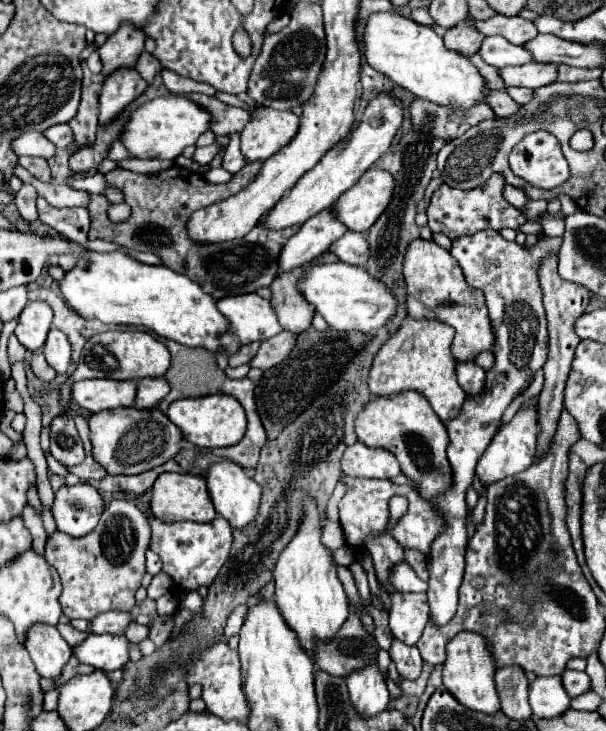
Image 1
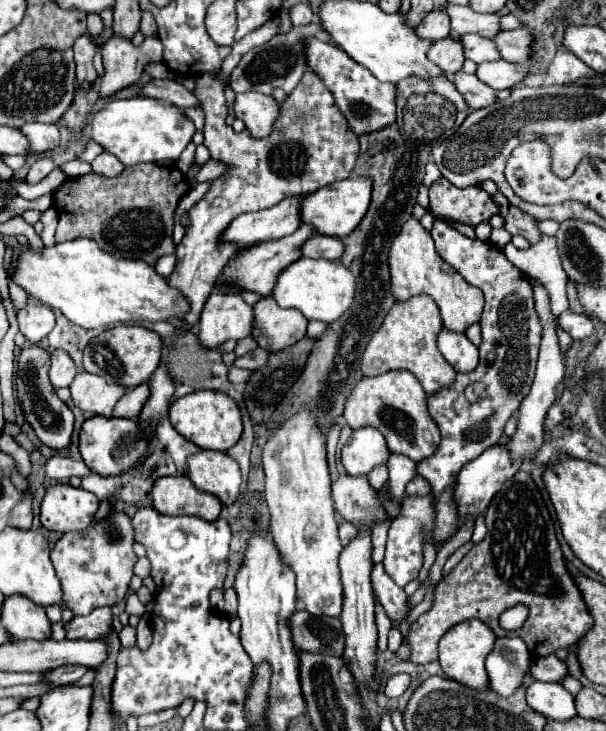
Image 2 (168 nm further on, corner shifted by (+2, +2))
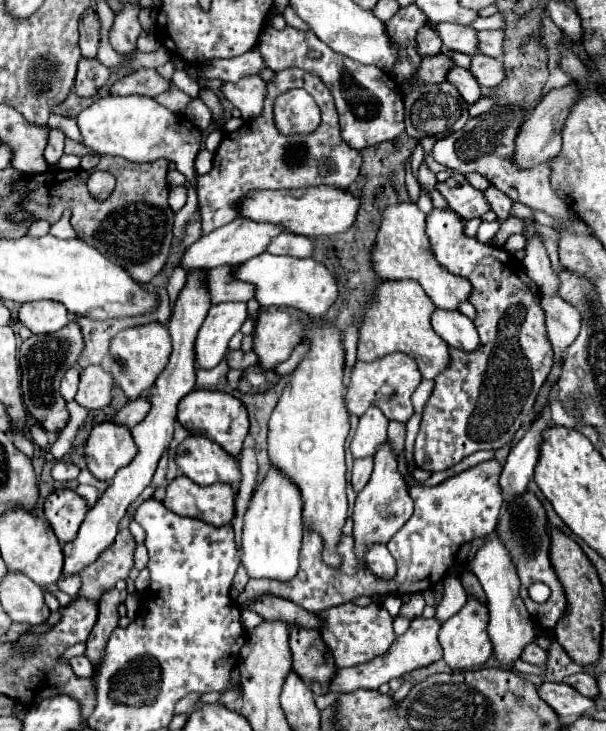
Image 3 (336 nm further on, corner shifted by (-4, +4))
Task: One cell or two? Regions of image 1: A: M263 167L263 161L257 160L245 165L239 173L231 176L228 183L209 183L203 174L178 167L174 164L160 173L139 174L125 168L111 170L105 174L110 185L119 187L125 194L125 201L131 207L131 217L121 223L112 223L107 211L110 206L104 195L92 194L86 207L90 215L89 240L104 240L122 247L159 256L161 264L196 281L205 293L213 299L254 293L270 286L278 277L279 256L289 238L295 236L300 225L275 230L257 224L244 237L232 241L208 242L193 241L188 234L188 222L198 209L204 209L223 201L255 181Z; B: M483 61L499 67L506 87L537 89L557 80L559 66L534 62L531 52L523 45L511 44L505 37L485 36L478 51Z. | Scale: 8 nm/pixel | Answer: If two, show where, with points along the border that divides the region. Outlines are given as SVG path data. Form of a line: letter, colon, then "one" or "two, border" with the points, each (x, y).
A: one
B: two, border (534, 62), (521, 65), (507, 65), (500, 70)

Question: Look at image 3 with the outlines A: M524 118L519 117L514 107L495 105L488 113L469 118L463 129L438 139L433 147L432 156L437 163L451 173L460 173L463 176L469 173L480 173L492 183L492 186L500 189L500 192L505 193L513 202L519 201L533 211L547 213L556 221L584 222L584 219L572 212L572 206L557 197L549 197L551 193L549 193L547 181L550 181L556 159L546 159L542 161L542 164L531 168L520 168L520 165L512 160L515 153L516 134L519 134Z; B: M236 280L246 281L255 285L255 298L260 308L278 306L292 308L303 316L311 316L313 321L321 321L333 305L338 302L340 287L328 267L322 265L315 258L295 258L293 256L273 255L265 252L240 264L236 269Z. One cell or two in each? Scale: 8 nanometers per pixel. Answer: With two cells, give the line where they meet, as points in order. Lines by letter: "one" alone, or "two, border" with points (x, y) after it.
A: one
B: one

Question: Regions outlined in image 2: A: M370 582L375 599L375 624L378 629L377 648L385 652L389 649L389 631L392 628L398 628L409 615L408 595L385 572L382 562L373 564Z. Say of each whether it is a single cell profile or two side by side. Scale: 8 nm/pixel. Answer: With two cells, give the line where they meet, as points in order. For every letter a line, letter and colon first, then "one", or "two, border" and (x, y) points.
A: two, border (375, 601), (384, 608), (393, 627)

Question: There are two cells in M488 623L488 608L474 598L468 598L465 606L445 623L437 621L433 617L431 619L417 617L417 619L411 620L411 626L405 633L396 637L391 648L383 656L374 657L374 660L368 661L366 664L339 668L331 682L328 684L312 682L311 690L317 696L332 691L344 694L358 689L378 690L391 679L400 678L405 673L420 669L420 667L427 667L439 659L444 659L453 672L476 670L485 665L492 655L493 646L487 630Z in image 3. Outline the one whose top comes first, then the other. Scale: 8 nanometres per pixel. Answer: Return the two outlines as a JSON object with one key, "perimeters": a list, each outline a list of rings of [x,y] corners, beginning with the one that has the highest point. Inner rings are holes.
{"perimeters":[[[[468,598],[465,606],[443,623],[438,640],[442,647],[442,659],[453,672],[476,670],[487,663],[493,649],[487,630],[488,623],[488,608],[474,598]]],[[[417,617],[411,620],[411,626],[396,637],[395,642],[391,644],[391,648],[383,656],[374,657],[374,660],[366,662],[366,664],[354,665],[354,667],[339,668],[335,677],[328,684],[319,684],[312,682],[310,684],[314,695],[324,695],[328,692],[351,693],[358,689],[378,690],[383,684],[389,683],[391,679],[402,677],[405,673],[427,667],[442,659],[442,647],[438,640],[439,629],[443,626],[441,621],[431,617]]]]}

